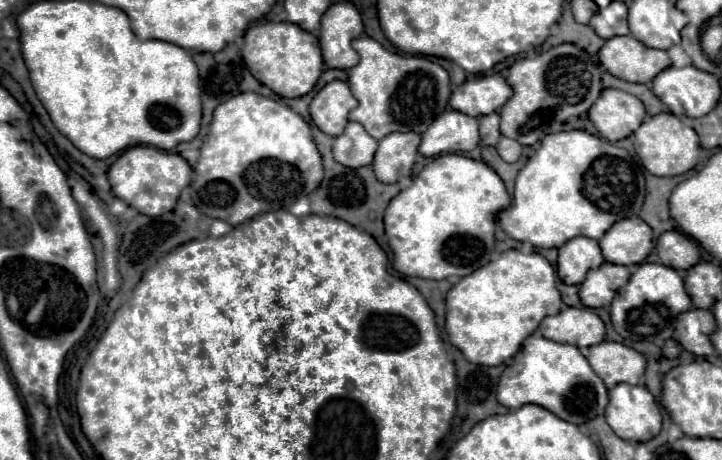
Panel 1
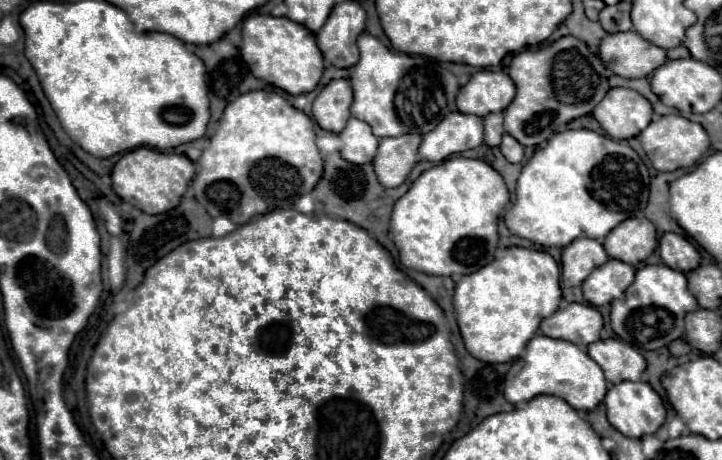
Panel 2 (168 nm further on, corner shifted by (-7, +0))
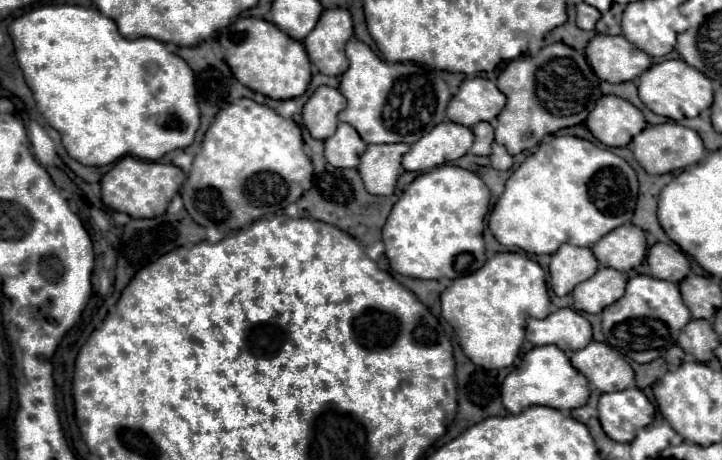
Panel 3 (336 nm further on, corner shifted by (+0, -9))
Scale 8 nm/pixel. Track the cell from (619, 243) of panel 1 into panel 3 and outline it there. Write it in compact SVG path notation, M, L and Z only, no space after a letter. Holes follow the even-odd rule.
M632 223L620 225L592 245L592 253L596 253L596 259L602 267L632 271L646 257L644 231Z

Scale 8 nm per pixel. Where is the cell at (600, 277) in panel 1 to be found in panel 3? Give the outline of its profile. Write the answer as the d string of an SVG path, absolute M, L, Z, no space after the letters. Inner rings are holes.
M600 267L588 281L576 285L572 291L574 309L584 313L602 313L604 307L612 305L624 295L626 277L624 273L608 267Z

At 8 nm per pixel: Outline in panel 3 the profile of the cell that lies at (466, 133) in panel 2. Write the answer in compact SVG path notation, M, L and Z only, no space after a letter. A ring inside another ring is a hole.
M444 121L410 147L410 151L404 155L402 167L406 171L426 171L448 161L456 161L470 151L472 141L474 137L468 127Z

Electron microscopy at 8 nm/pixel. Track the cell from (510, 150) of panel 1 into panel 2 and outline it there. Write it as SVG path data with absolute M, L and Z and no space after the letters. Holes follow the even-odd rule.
M505 134L499 148L501 148L503 156L505 156L509 162L523 162L523 146L521 146L513 136Z

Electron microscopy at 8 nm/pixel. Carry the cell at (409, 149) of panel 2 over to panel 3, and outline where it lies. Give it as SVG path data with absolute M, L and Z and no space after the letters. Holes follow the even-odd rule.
M368 145L360 155L358 173L364 181L364 187L372 195L392 195L396 179L400 177L402 157L408 153L410 145Z

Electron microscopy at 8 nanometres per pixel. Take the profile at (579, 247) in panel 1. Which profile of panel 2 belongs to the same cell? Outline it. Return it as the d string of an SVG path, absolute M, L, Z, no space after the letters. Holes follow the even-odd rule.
M577 238L563 248L561 268L565 286L581 286L593 268L609 260L603 244L593 238Z

